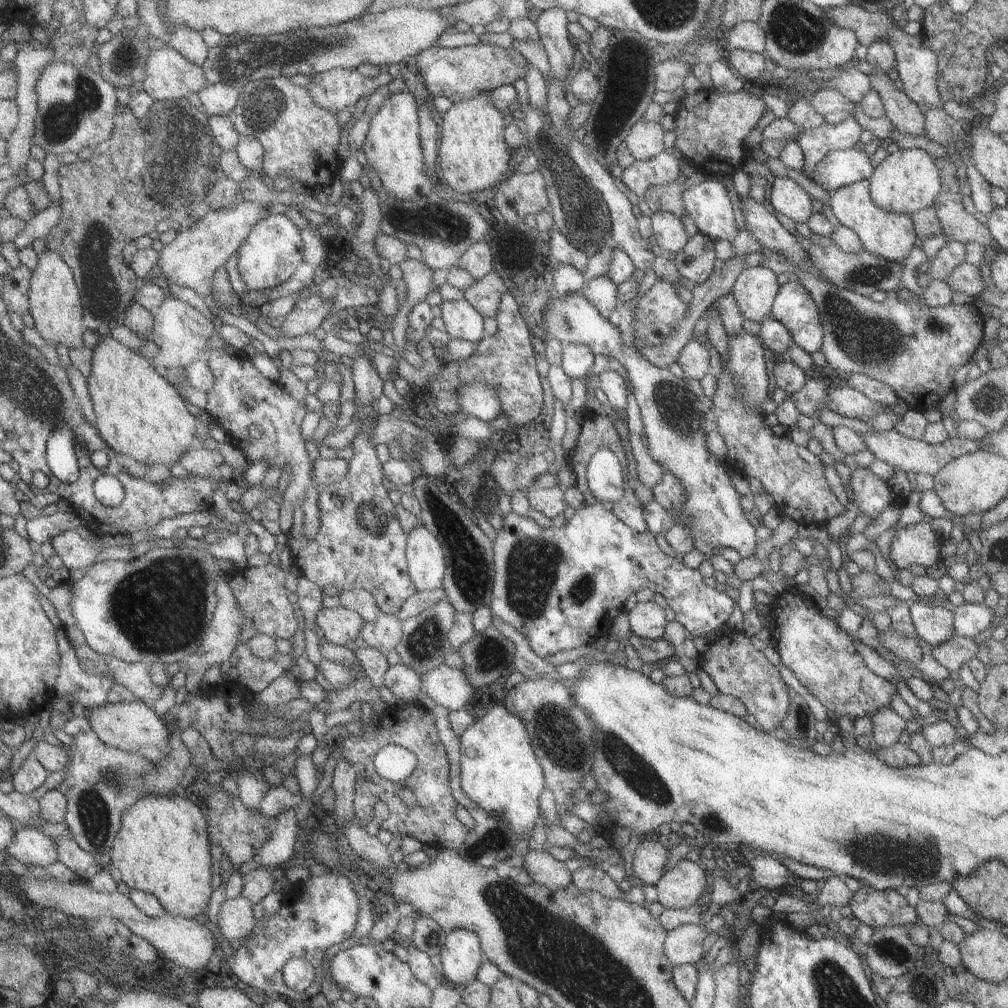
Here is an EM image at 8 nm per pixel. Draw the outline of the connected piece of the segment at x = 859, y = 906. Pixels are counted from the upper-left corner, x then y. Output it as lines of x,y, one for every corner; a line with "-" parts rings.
862,885
853,893
848,904
853,916
862,925
868,924
873,929
912,925
919,918
916,909
906,901
902,890
879,891

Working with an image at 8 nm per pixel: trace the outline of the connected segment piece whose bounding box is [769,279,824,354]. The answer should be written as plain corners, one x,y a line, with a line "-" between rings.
791,279
778,289
769,315
781,322
792,335
794,344
808,354
821,348
824,329
818,307
797,279

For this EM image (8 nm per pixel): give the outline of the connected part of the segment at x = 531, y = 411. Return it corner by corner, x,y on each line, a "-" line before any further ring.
507,292
499,304
497,333
477,343
475,353
466,360
444,362
436,380
432,380
433,392
426,392
436,398
436,404
447,416
461,411
461,388
468,381
475,380
491,386
500,401
501,413
506,414
510,425
525,425
539,415
543,407
543,388
539,370
537,369
538,353
533,349
531,334
520,314
514,296

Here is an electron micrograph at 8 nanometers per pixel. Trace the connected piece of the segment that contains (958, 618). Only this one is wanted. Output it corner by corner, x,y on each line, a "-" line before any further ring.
965,603
953,611
953,629
956,635
973,639
991,626
994,610
983,603

